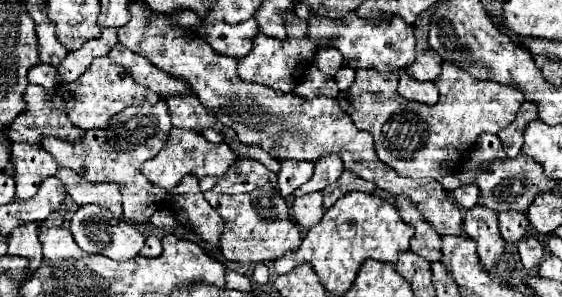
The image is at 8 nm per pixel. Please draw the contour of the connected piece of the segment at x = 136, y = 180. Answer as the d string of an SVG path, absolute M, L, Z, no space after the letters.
M160 100L154 106L132 106L126 108L122 114L112 116L108 128L98 128L98 130L88 130L86 136L82 136L76 142L66 142L58 136L44 136L40 140L40 146L52 154L52 158L58 162L58 166L72 168L74 172L82 174L84 180L88 182L104 182L112 180L118 186L122 186L124 194L124 218L132 222L146 222L154 214L154 204L156 208L162 206L160 194L162 188L154 188L144 174L140 172L142 162L148 158L156 156L164 142L168 140L168 130L172 122L168 116L168 108L164 100Z

